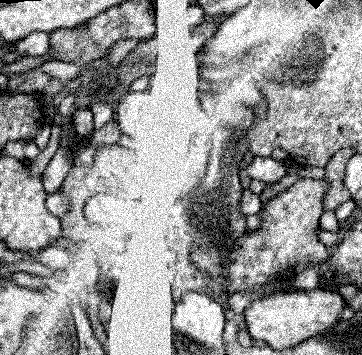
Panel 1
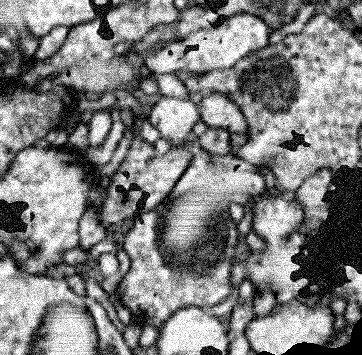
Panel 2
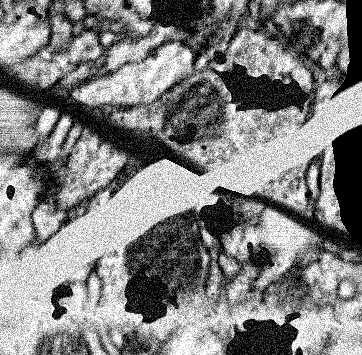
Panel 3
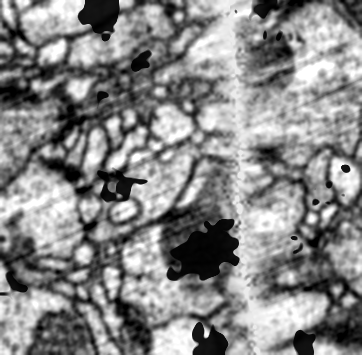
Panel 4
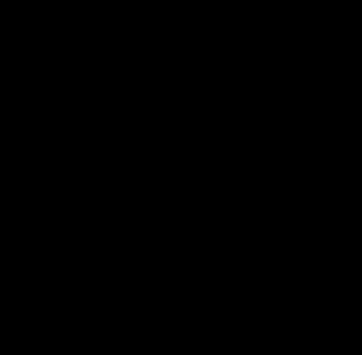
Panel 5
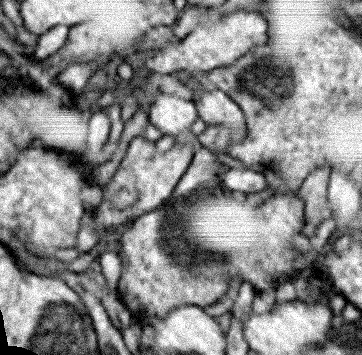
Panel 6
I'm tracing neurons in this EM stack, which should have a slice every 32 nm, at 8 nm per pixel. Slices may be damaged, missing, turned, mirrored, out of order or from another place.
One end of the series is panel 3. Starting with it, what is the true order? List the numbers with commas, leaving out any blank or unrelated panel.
3, 2, 6, 4, 1

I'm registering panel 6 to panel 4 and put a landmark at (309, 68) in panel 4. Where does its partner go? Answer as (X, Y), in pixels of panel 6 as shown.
(309, 80)

